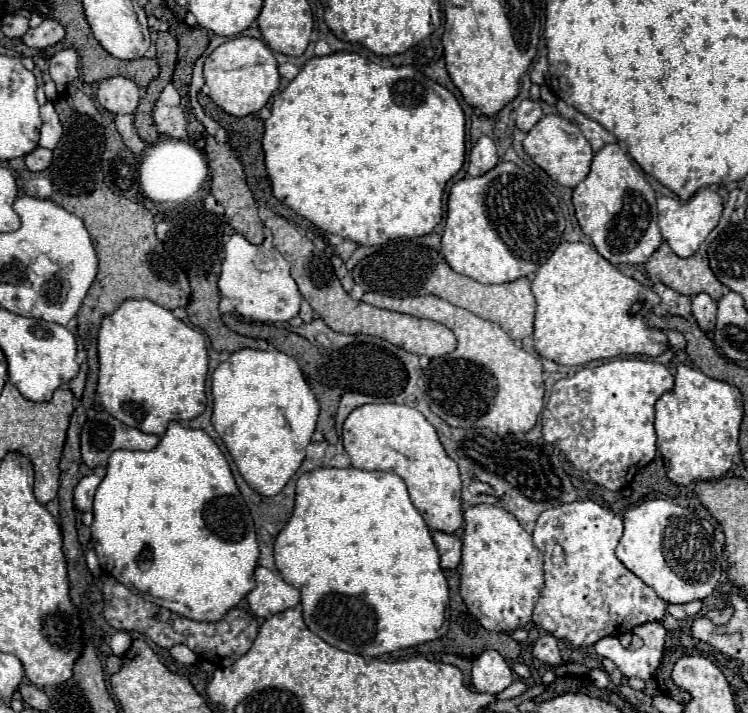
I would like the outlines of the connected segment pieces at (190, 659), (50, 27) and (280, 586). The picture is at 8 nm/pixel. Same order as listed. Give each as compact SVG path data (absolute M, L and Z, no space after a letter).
M174 645L174 647L170 649L170 653L172 653L172 657L174 657L178 663L184 663L184 665L194 665L194 663L198 661L196 653L192 653L186 645Z
M44 19L44 23L40 27L28 29L22 37L22 41L30 49L46 49L46 47L60 43L62 39L64 39L64 27L54 19Z
M256 567L254 581L256 581L256 589L250 591L246 599L250 611L258 617L270 617L300 603L300 591L284 583L284 579L278 573L266 567Z

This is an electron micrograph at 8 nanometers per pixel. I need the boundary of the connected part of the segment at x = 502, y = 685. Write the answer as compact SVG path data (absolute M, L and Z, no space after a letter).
M484 651L472 665L471 683L480 693L500 693L512 685L512 671L498 651Z

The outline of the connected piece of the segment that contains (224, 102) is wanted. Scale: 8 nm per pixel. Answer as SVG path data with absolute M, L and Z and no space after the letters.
M234 37L216 47L204 61L203 75L203 93L226 113L236 117L258 113L280 87L278 63L272 49L254 37Z

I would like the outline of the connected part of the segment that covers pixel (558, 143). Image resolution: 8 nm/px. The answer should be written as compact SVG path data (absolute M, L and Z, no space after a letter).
M544 115L528 133L524 139L524 151L530 155L530 159L544 169L556 183L566 187L576 187L590 171L590 163L594 157L594 151L582 131L570 123L568 119L560 115Z

